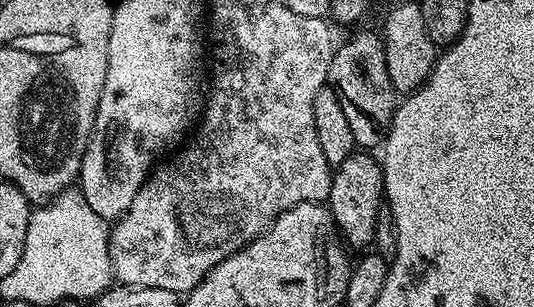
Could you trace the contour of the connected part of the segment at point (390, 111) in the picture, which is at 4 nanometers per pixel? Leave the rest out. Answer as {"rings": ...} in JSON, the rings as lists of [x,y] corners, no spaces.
{"rings":[[[379,32],[356,33],[349,41],[341,45],[339,42],[332,54],[328,81],[340,97],[342,111],[346,111],[357,146],[364,151],[375,150],[375,145],[376,148],[383,146],[398,104],[398,94],[390,83],[390,71],[386,71],[383,36]]]}

